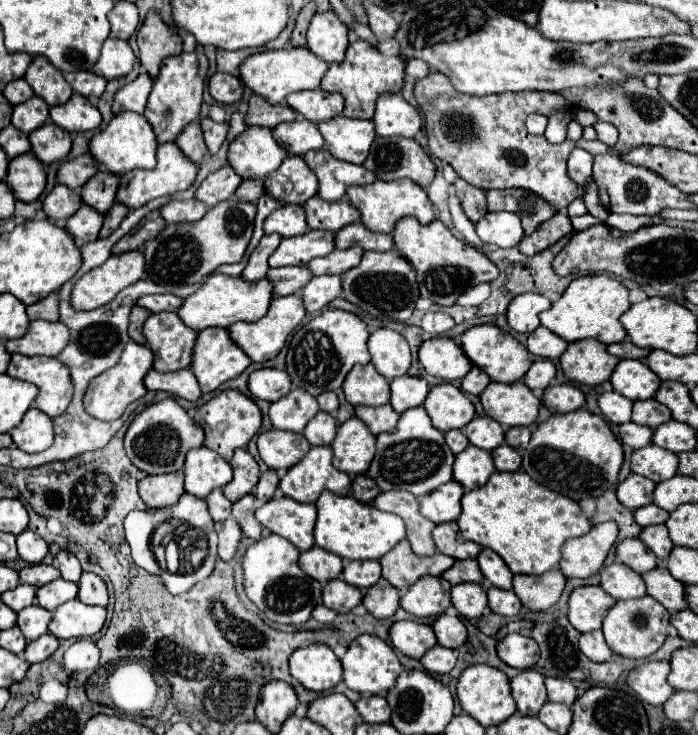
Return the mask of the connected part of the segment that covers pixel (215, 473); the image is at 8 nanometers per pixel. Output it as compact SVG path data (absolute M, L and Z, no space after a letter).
M197 448L185 458L185 492L205 498L211 490L231 482L231 466L209 448Z

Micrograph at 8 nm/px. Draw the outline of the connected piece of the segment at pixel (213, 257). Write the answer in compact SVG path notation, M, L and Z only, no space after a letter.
M231 198L207 210L207 214L197 222L165 226L157 238L149 240L143 246L145 276L155 284L183 286L199 282L221 264L239 262L253 234L255 212L257 208L253 204Z

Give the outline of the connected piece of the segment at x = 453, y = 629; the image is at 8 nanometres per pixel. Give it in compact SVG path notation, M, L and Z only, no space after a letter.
M441 614L433 624L437 642L445 648L459 648L467 642L467 628L457 616Z

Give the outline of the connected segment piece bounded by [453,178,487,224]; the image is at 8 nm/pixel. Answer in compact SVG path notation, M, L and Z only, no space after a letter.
M457 178L455 180L455 194L461 200L461 208L465 216L475 224L479 222L487 212L485 212L485 190L473 188L471 184L465 184L465 180Z

